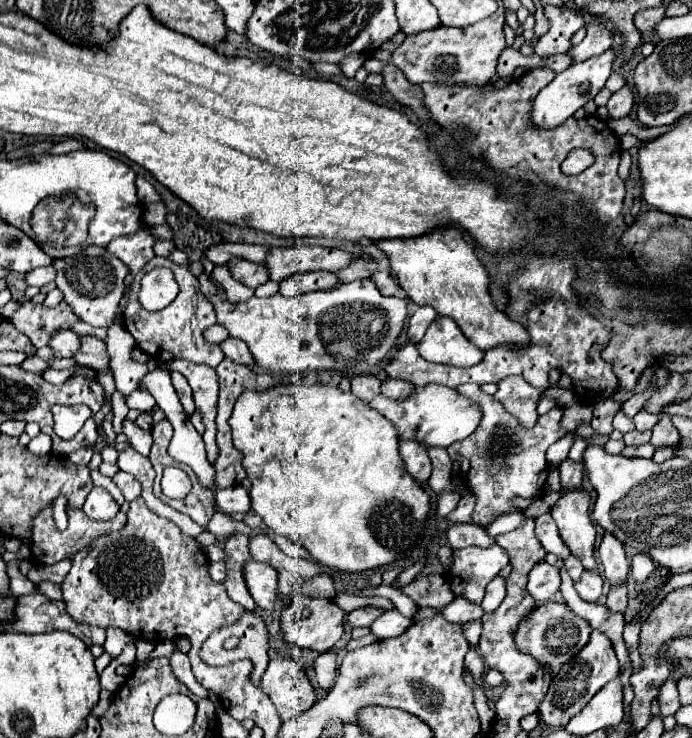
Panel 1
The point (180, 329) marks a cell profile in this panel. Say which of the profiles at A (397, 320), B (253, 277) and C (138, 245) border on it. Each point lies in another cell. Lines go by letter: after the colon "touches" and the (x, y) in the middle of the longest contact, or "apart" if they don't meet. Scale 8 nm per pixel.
A: touches (207, 299)
B: apart
C: touches (145, 263)

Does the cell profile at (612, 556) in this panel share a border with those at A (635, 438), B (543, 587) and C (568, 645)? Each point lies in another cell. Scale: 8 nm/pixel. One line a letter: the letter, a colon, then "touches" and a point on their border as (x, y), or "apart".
A: apart
B: apart
C: apart

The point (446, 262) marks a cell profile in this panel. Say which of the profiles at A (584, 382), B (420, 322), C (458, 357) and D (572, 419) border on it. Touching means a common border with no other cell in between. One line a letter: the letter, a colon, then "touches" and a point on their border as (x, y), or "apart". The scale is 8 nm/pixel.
A: touches (509, 346)
B: touches (428, 306)
C: touches (462, 332)
D: apart

